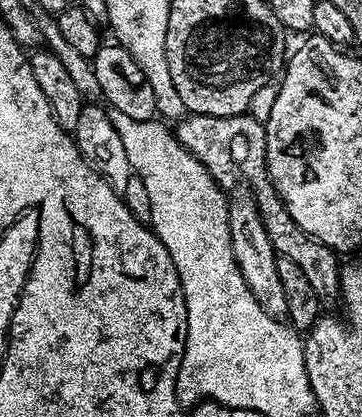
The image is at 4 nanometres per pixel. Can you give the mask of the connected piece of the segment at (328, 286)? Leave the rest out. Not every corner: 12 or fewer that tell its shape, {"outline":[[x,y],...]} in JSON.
{"outline":[[189,114],[175,133],[222,188],[241,178],[267,236],[322,304],[341,293],[338,251],[303,232],[267,168],[265,123]]}

